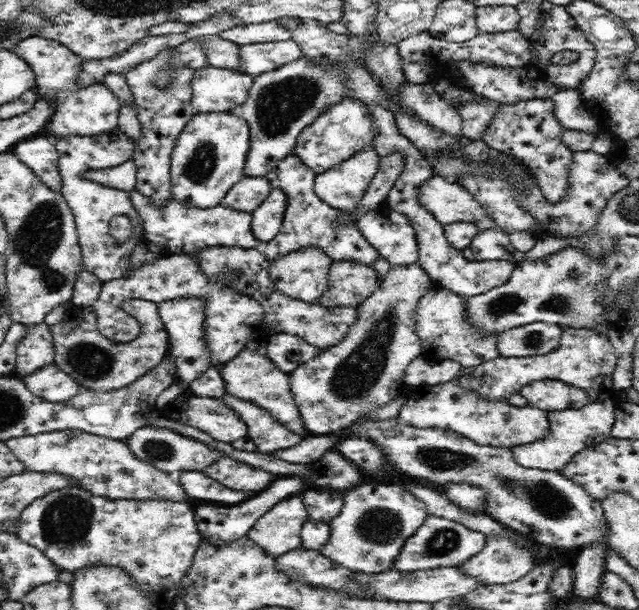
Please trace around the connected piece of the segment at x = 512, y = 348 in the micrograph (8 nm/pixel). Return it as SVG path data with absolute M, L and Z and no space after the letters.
M545 322L512 327L498 335L500 353L510 358L551 354L561 346L561 329L559 324Z

